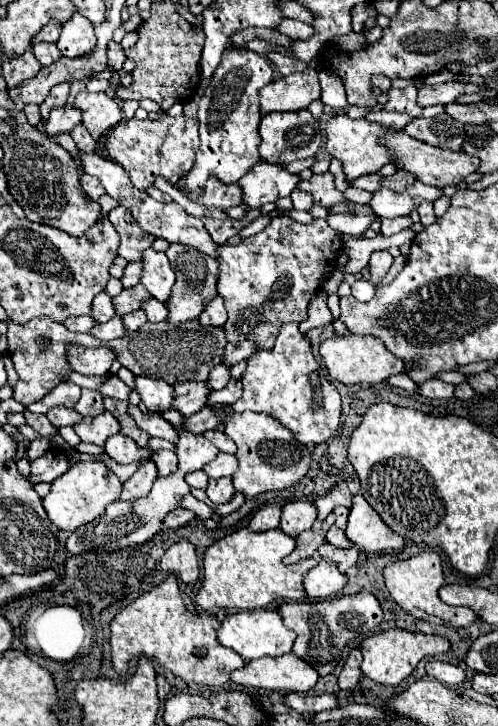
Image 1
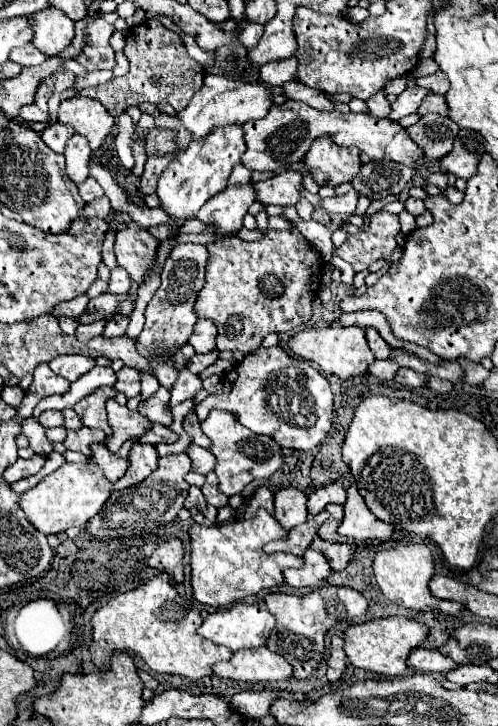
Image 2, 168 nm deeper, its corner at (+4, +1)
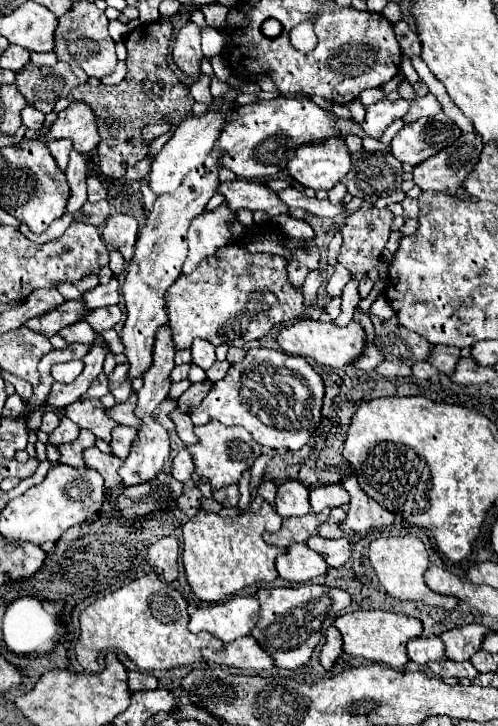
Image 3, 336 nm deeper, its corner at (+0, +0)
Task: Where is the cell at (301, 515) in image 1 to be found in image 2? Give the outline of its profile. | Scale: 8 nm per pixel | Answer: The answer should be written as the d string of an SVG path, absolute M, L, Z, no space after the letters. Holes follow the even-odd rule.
M284 487L274 495L274 517L286 531L308 519L306 501L308 497L296 487Z

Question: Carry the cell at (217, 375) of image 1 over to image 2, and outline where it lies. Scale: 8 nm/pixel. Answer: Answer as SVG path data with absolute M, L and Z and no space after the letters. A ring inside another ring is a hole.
M182 369L182 371L178 373L176 383L174 383L172 389L170 389L170 401L168 401L166 407L172 409L174 405L178 405L178 403L182 403L182 401L192 399L198 389L202 389L200 377L198 377L198 375L192 375L192 373L186 371L186 369Z

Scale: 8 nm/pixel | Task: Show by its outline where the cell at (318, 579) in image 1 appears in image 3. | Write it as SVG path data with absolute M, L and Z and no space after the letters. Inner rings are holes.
M296 544L290 546L286 554L280 554L276 558L276 568L286 582L302 584L316 576L322 576L328 570L328 564L306 544Z

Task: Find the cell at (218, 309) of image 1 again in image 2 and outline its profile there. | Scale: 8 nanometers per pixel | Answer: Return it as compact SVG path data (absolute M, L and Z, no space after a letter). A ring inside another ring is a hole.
M198 319L188 343L196 349L196 353L210 353L212 349L216 349L214 339L216 339L216 325L208 319Z

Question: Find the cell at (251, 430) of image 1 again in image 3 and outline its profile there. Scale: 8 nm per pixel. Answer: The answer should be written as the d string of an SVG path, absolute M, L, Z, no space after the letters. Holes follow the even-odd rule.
M210 420L204 426L196 426L194 434L198 436L198 442L188 446L188 450L192 456L196 456L196 474L206 476L214 488L238 484L242 480L242 474L252 468L260 456L260 444L244 428L232 428L224 426L218 420Z

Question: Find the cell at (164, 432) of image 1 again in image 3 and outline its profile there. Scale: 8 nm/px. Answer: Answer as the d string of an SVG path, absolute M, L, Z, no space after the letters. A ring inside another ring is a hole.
M98 398L90 400L76 400L74 404L66 406L66 416L76 422L80 428L92 430L98 438L102 438L106 444L112 442L112 430L118 426L108 414L106 406Z

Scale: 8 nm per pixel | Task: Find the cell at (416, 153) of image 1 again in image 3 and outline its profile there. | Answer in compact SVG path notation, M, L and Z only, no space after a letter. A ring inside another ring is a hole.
M274 98L258 100L240 106L228 126L216 140L218 148L226 150L224 166L240 178L276 176L286 170L286 164L296 156L296 150L304 144L324 144L330 138L344 138L340 130L340 118L314 104L310 98Z

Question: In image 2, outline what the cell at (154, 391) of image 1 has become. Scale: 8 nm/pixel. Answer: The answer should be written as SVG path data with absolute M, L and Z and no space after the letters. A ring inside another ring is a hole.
M122 367L118 373L118 381L114 385L116 391L124 393L126 397L134 397L140 393L140 375L136 369L132 367Z

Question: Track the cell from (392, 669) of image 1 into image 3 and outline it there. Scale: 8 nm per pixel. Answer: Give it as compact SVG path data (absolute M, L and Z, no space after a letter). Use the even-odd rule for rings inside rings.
M360 610L342 614L336 618L334 626L340 630L344 640L344 652L350 656L358 656L370 662L386 664L394 670L402 670L408 664L406 642L410 638L422 636L422 622L418 618L410 618L404 614L384 612L384 610Z

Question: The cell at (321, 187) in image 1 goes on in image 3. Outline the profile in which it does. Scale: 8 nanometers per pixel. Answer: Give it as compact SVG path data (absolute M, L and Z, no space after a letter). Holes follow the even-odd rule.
M234 180L222 182L220 190L226 196L226 202L232 210L248 208L248 210L264 210L268 216L286 214L286 204L280 200L278 192L272 190L266 182L260 180Z

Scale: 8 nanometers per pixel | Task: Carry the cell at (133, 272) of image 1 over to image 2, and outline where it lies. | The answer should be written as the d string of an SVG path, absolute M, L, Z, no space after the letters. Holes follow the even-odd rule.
M116 267L116 269L112 271L112 277L110 277L108 293L124 295L124 293L128 293L128 289L130 289L130 277L128 277L128 273L124 273L124 269Z

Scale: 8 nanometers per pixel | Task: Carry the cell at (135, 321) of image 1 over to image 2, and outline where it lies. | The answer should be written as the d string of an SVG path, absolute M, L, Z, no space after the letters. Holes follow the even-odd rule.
M114 317L112 321L106 323L106 329L102 333L102 337L118 337L118 335L124 335L126 333L126 327L128 327L128 317Z

